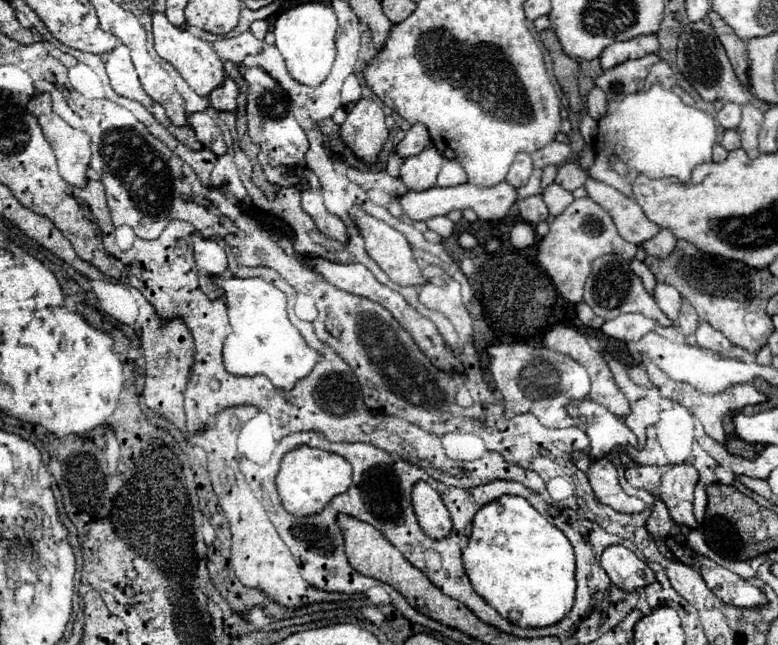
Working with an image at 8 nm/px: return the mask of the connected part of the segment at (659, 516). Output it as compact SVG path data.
M656 501L656 505L652 507L652 515L646 521L646 529L654 537L662 555L668 559L674 559L674 553L666 547L666 537L678 537L680 527L672 521L672 517L670 517L670 513L662 501Z

